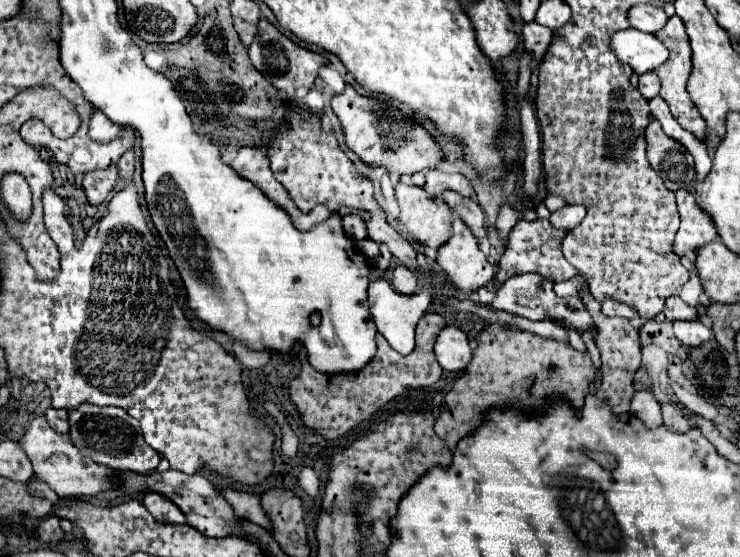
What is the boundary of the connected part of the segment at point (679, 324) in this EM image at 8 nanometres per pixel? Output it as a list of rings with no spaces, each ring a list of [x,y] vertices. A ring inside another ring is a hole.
[[[700,320],[675,321],[674,334],[684,346],[700,346],[714,338],[712,328],[706,328]]]

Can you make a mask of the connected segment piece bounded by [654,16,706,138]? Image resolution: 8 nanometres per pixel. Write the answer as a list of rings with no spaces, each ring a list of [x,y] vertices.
[[[680,16],[668,18],[666,26],[656,32],[656,38],[658,38],[658,40],[668,48],[668,52],[670,52],[668,60],[654,70],[654,72],[658,74],[658,78],[660,78],[660,82],[662,82],[660,96],[666,100],[666,104],[670,106],[670,112],[676,116],[676,120],[680,122],[680,126],[684,126],[686,130],[690,130],[690,132],[696,134],[698,138],[704,138],[704,136],[706,136],[706,122],[704,122],[704,118],[700,118],[698,108],[694,106],[694,102],[690,100],[690,96],[688,96],[688,92],[686,92],[686,82],[688,82],[690,70],[692,70],[692,60],[690,60],[692,52],[690,52],[690,42],[688,42],[688,36],[686,36],[686,30],[684,30],[684,24],[682,24]]]

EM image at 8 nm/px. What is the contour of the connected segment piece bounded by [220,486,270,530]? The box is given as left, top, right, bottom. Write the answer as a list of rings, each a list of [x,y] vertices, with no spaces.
[[[226,486],[220,490],[220,494],[226,498],[226,502],[230,502],[232,510],[236,516],[240,518],[246,518],[254,524],[260,524],[264,528],[270,530],[270,522],[268,522],[268,516],[264,514],[262,506],[260,506],[260,500],[256,494],[248,494],[244,490],[236,490],[232,486]]]

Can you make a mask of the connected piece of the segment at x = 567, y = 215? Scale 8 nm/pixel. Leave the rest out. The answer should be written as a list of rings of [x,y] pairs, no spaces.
[[[566,204],[564,208],[560,208],[554,214],[550,214],[550,224],[554,228],[560,228],[560,230],[572,230],[574,226],[578,226],[584,220],[584,216],[586,216],[584,206]]]

